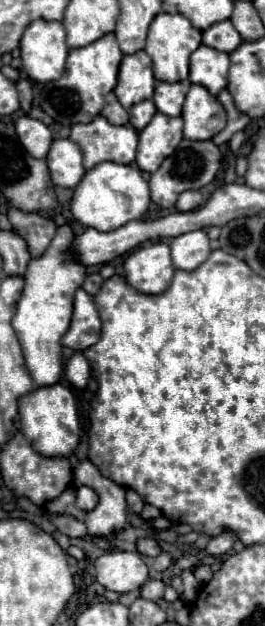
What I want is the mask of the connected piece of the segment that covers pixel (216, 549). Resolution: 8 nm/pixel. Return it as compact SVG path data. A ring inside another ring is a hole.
M225 531L217 537L211 537L211 541L207 545L207 553L209 555L225 555L227 551L233 549L233 541L235 541L233 533L229 533L229 531Z

